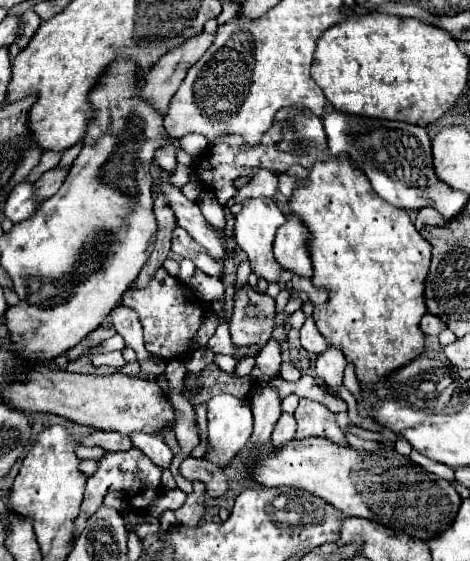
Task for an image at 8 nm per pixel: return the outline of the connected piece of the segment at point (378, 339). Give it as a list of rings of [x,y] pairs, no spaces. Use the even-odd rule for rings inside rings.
[[[330,158],[328,162],[316,162],[310,170],[308,186],[298,186],[294,190],[290,208],[292,214],[302,218],[312,232],[312,282],[328,290],[328,302],[316,306],[312,318],[326,342],[342,350],[346,360],[354,364],[356,378],[362,384],[360,388],[372,390],[380,378],[388,378],[388,374],[420,358],[424,352],[426,338],[420,330],[420,318],[426,314],[424,282],[430,268],[432,246],[420,236],[408,214],[384,202],[372,190],[366,174],[354,168],[348,158]]]

